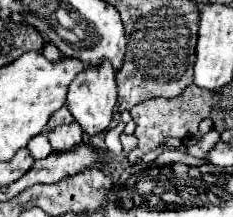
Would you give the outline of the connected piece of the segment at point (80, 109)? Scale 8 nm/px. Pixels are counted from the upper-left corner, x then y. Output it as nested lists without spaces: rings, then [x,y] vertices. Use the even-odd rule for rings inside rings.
[[[86,66],[86,70],[82,74],[78,74],[78,78],[74,78],[74,82],[70,84],[68,90],[68,110],[72,112],[74,120],[82,126],[82,130],[88,136],[96,136],[100,132],[106,132],[112,118],[114,118],[114,106],[116,106],[116,80],[114,80],[114,70],[110,70],[110,66],[100,66],[98,70],[94,70],[92,66]]]

